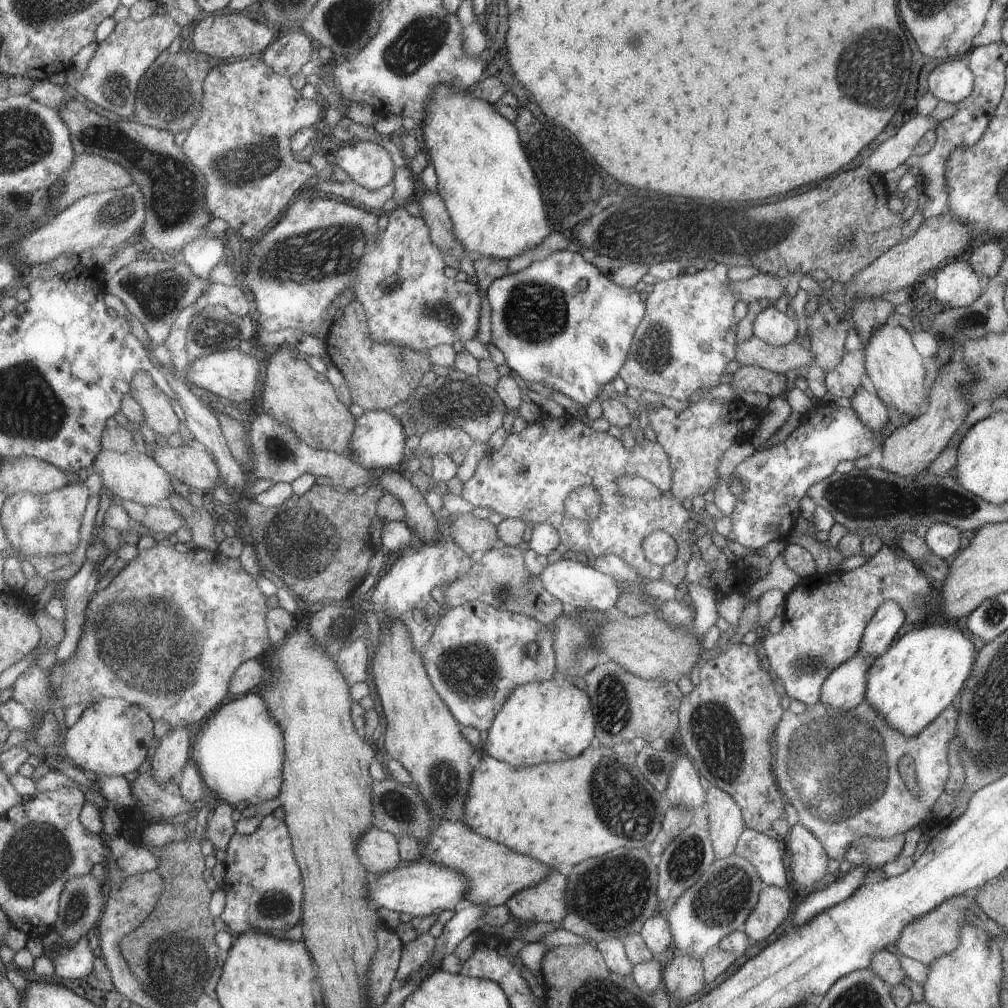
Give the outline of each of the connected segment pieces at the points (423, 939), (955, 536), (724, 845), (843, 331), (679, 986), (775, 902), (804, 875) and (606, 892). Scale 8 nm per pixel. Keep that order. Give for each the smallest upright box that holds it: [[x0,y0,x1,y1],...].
[[397,932,439,984],[923,524,965,562],[707,786,745,860],[803,212,975,372],[665,954,707,1000],[741,886,791,942],[787,824,827,892],[507,848,663,944]]

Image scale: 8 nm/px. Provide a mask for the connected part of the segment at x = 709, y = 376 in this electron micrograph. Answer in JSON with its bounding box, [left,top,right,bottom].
[621,264,741,400]

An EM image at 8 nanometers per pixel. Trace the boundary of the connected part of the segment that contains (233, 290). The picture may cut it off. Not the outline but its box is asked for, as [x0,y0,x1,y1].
[203,284,257,318]

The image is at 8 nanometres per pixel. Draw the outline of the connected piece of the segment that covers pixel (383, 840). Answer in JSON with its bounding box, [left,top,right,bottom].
[357,826,403,876]

